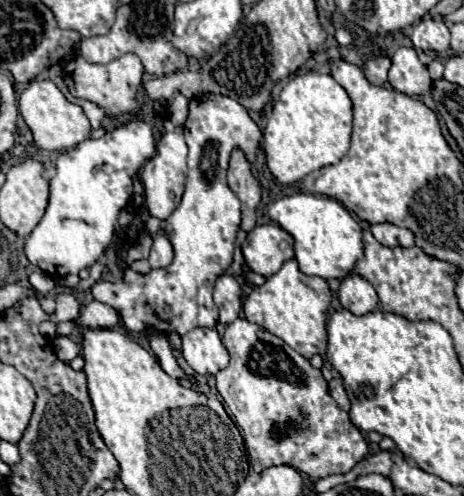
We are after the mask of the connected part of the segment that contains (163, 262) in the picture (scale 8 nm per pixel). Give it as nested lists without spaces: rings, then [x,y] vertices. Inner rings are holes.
[[[161,233],[153,235],[153,247],[151,247],[151,255],[149,255],[151,269],[167,267],[171,261],[173,261],[173,247],[171,247],[169,239]]]

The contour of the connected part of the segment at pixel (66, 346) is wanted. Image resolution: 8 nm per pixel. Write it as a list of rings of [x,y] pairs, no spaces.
[[[55,337],[53,345],[55,345],[55,353],[65,363],[69,363],[71,359],[75,359],[79,355],[79,351],[81,351],[81,345],[77,341],[73,341],[71,337]]]

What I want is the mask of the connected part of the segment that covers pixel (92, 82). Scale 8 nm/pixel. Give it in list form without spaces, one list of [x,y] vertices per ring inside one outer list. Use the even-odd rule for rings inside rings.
[[[77,55],[67,67],[65,67],[65,83],[75,97],[89,99],[105,109],[107,115],[119,115],[119,113],[137,113],[139,103],[135,99],[143,77],[143,65],[137,55],[123,55],[121,59],[113,59],[105,65],[89,63],[81,55]]]

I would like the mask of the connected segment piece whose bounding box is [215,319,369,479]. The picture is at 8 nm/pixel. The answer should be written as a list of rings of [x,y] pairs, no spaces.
[[[235,319],[227,325],[223,343],[231,361],[215,375],[217,391],[237,421],[249,463],[257,473],[273,465],[291,465],[313,479],[321,479],[351,471],[368,455],[369,444],[351,423],[349,413],[329,395],[321,371],[287,347],[283,339],[247,319]]]

